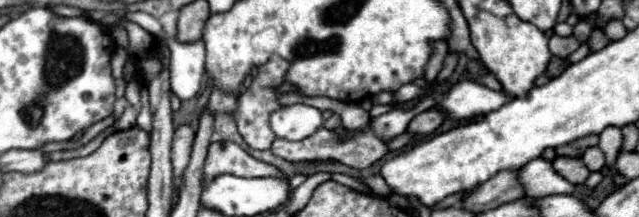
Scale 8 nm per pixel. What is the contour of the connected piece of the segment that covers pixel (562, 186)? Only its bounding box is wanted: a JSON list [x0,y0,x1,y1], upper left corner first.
[518,159,574,197]

